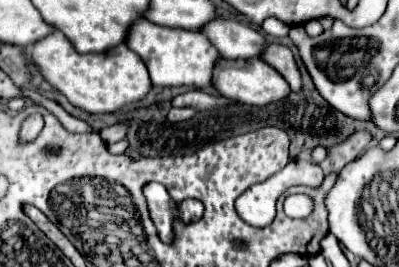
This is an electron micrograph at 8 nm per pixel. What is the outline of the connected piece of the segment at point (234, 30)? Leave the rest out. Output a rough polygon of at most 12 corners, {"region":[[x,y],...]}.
{"region":[[214,19],[204,33],[224,59],[262,57],[266,39],[252,27]]}

